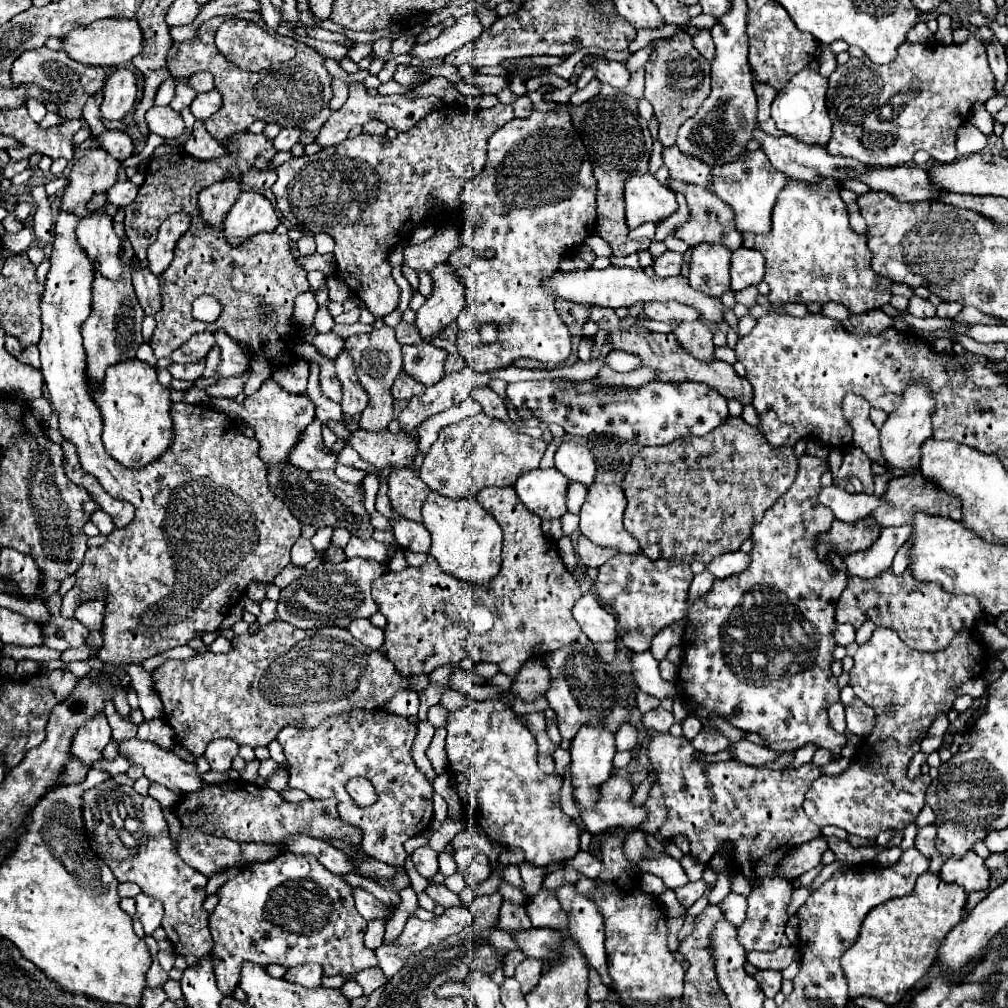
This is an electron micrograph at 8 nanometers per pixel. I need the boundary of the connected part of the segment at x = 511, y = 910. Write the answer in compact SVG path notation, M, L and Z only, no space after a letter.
M505 901L499 913L499 929L515 933L515 931L525 931L529 927L531 923L529 917L525 915L525 905L513 905L511 901Z

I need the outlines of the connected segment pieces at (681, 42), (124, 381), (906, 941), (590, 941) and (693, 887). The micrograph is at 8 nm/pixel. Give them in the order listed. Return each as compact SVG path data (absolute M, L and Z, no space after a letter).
M677 33L671 39L655 41L655 51L645 63L645 99L653 105L654 115L659 119L658 138L663 147L673 147L683 121L693 117L705 97L709 97L709 63L693 47L687 33Z
M137 359L109 367L101 391L93 395L103 417L105 451L129 469L141 469L163 455L173 443L169 389L157 381L155 369Z
M933 873L917 879L913 893L877 905L863 921L857 941L843 953L841 969L849 983L849 997L877 997L887 1005L897 1005L905 993L929 971L937 957L937 943L961 921L967 893L949 885Z
M573 885L561 887L555 893L561 907L569 915L567 933L583 951L583 955L587 957L587 963L593 969L597 969L597 973L601 975L601 981L609 989L613 989L613 981L607 973L604 923L601 921L601 913L597 911L595 903L591 903L591 899L587 899L585 895L579 895Z
M699 879L699 881L695 881L695 883L689 883L689 885L681 887L681 889L675 889L675 893L677 893L677 899L681 901L681 905L683 905L685 909L689 909L689 907L705 893L705 889L707 889L705 881Z

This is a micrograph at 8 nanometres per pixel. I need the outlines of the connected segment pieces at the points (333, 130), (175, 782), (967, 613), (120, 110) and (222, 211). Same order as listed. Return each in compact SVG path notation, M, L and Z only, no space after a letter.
M351 83L349 85L349 99L345 101L345 105L339 111L331 113L325 127L321 127L317 141L323 147L333 147L333 145L341 143L355 125L365 125L371 119L377 119L377 121L385 123L387 127L391 127L399 133L405 133L419 121L419 117L425 117L429 113L433 103L437 103L437 99L433 101L433 97L411 97L411 95L387 95L387 97L375 95L375 97L371 97L371 95L367 95L363 83Z
M129 739L119 743L119 751L125 753L133 765L141 765L149 781L161 783L173 793L187 795L201 791L205 785L195 763L181 759L173 751L161 751L161 747L153 747L153 743Z
M887 569L877 579L851 577L837 603L835 621L851 623L855 629L859 629L865 621L875 621L875 625L893 627L905 645L917 651L937 653L943 651L959 631L973 629L983 617L985 611L979 599L969 595L949 595L935 583L921 583L913 579L911 569L905 569L903 575L895 575L891 569Z
M117 69L105 83L105 95L101 103L103 119L123 119L135 105L137 85L135 75L127 69Z
M227 179L223 183L215 183L213 187L207 187L199 193L199 207L201 217L207 227L223 229L223 221L233 207L235 199L241 193L241 181Z

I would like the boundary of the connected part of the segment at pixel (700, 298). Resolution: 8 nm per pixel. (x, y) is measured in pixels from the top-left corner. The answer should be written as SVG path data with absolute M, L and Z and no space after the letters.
M607 267L607 269L587 269L587 271L573 271L573 273L555 273L553 277L549 277L545 281L545 287L551 287L557 291L559 297L569 299L573 303L593 303L599 307L609 307L609 309L617 309L617 307L631 307L635 303L647 303L647 301L679 301L683 305L695 307L701 317L713 325L723 323L723 315L725 315L725 307L719 299L709 297L701 291L695 291L689 287L689 281L683 277L669 277L669 279L661 279L661 277L649 277L645 275L643 269L629 269L629 267Z

